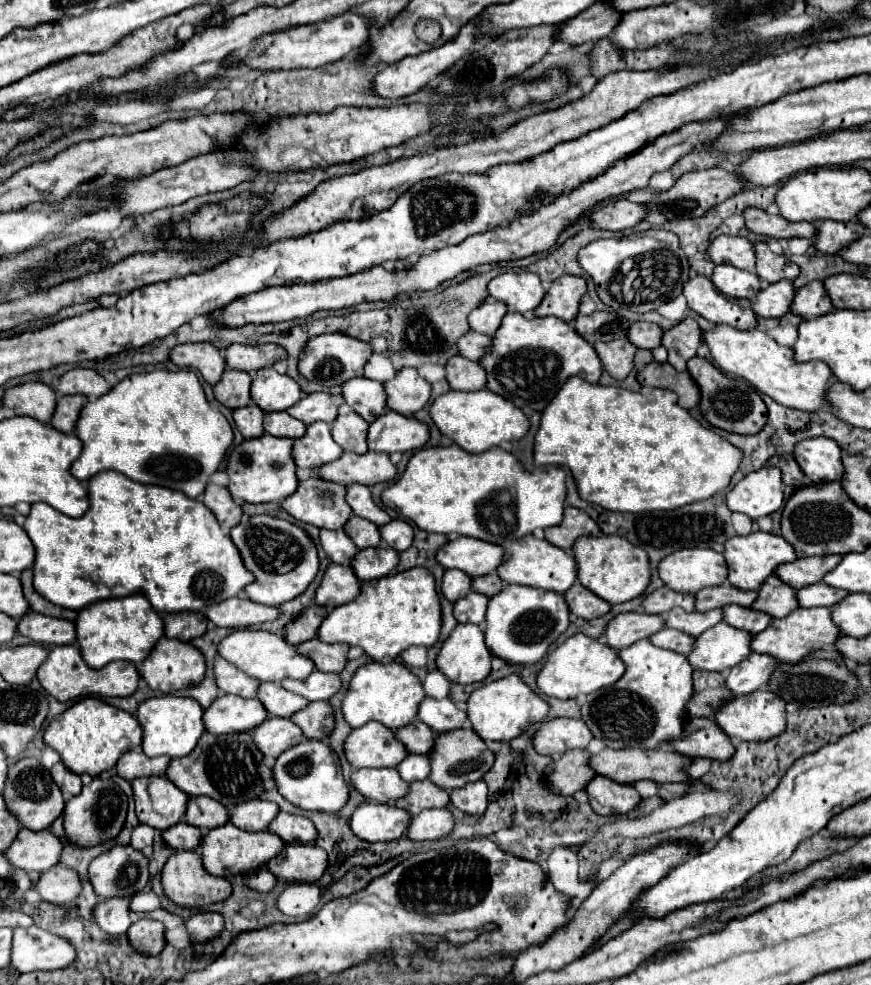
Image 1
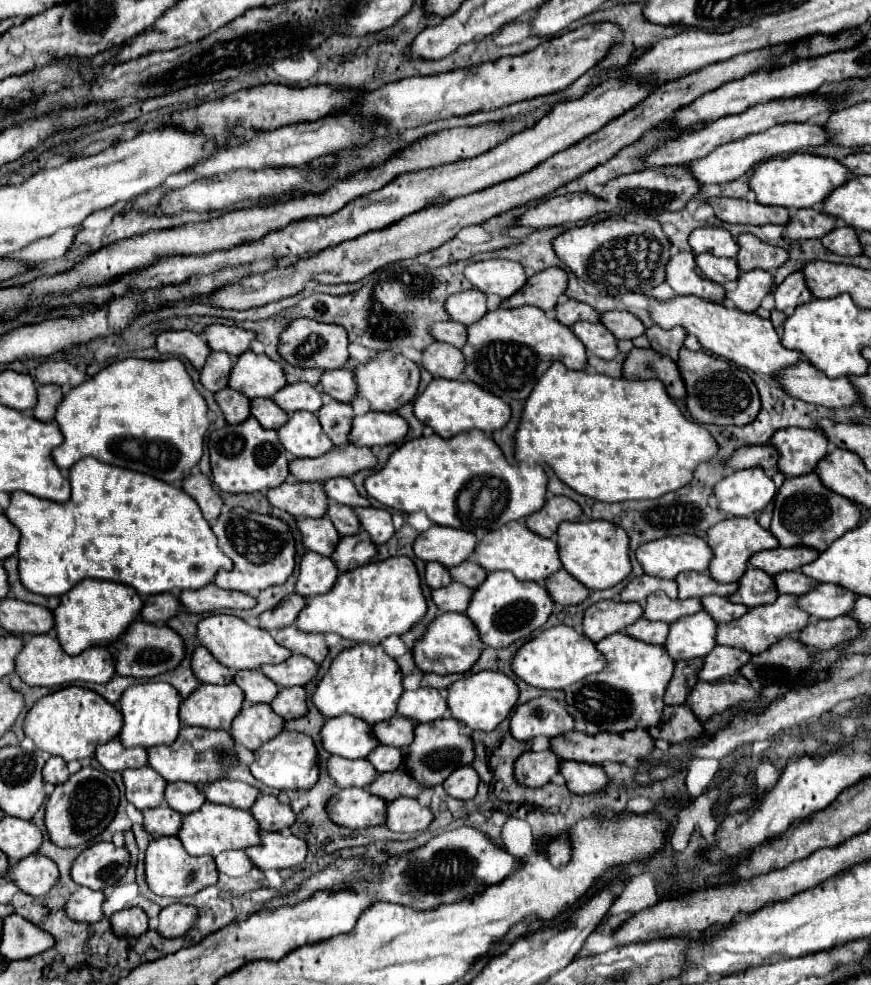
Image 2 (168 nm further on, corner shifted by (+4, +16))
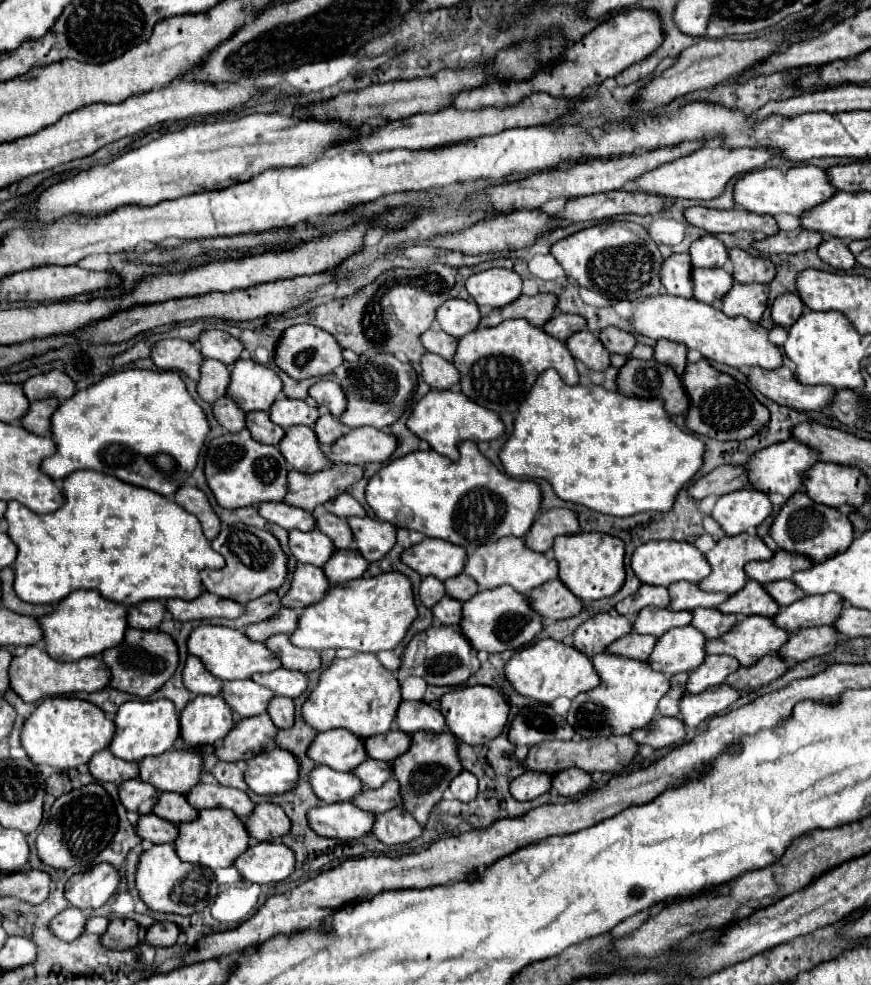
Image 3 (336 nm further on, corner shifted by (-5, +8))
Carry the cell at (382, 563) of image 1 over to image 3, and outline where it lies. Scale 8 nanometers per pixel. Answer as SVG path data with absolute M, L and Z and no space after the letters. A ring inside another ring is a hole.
M356 548L352 550L336 550L332 554L332 558L324 564L324 572L330 580L330 584L342 584L354 578L362 578L368 570L370 562L364 560L364 556L360 556L360 552L356 552Z

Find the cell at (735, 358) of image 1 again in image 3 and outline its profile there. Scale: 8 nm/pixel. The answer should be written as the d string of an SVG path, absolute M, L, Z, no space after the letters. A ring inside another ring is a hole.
M652 296L638 302L636 312L632 316L632 326L638 334L644 334L652 340L672 340L682 342L688 348L700 350L706 360L714 360L732 368L780 368L784 354L782 350L768 340L768 330L762 328L758 322L750 322L746 318L730 318L724 312L716 310L710 304L704 304L696 298L676 298L676 296Z

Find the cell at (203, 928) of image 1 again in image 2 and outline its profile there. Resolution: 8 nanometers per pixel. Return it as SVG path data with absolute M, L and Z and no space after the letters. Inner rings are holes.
M171 904L161 910L157 932L163 938L179 938L191 928L195 918L197 918L195 908L185 906L185 904Z

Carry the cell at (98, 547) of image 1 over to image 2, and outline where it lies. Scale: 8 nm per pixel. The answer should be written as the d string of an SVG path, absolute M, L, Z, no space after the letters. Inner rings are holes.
M91 458L79 460L79 464L75 464L69 470L69 482L71 482L71 498L67 502L63 502L63 504L51 502L51 500L41 500L37 496L27 496L25 492L11 492L11 502L9 502L9 508L5 510L5 516L9 518L9 522L21 534L19 548L17 548L19 578L21 578L21 584L29 592L35 592L35 594L41 594L41 596L63 596L77 582L81 582L85 578L97 578L97 580L109 580L109 582L119 582L119 584L131 586L131 588L137 590L139 596L151 596L151 594L161 594L161 592L177 594L181 590L197 590L197 588L203 588L209 582L213 582L215 574L221 568L225 568L225 570L231 570L233 568L231 560L217 546L215 534L211 532L211 526L207 524L207 520L203 520L203 514L199 512L199 506L179 486L163 484L161 480L155 480L153 476L143 476L141 472L127 472L127 468L111 468L109 464L99 464L99 460L91 460Z

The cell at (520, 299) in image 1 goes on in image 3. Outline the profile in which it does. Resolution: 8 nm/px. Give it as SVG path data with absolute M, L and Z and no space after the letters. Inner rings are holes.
M490 268L472 274L466 280L466 290L480 306L480 313L484 317L493 309L514 302L522 294L522 278L514 270Z

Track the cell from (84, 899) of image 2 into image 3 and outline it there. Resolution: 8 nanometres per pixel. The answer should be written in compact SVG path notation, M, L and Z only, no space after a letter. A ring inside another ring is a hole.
M66 908L64 912L60 912L58 916L54 916L54 920L50 922L52 932L62 938L62 940L76 940L78 936L82 936L86 932L86 916L82 910L78 908Z

